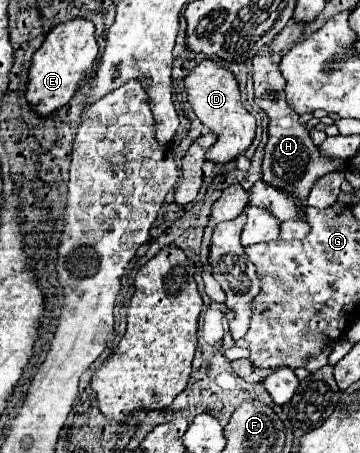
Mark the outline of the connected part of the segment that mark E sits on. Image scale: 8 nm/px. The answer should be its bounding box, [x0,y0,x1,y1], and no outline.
[26,19,98,117]

